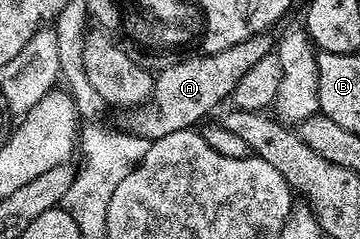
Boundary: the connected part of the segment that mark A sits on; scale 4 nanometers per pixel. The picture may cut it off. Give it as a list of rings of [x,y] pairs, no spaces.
[[[259,33],[223,51],[197,53],[193,57],[171,64],[154,76],[152,101],[130,108],[126,112],[127,121],[123,124],[124,128],[135,136],[152,141],[171,135],[174,131],[196,126],[196,122],[202,122],[207,117],[205,115],[226,96],[228,98],[234,94],[237,83],[246,71],[273,51],[273,39],[271,43],[270,37],[270,34]]]

